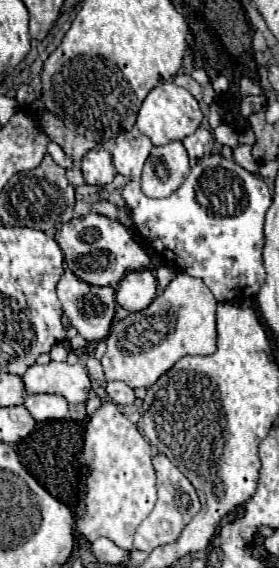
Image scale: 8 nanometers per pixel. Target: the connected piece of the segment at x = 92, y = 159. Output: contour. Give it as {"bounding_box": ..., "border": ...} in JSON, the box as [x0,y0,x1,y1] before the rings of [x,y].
{"bounding_box":[83,144,115,186],"border":[[[97,144],[83,156],[83,178],[87,184],[93,186],[105,186],[115,178],[115,168],[111,162],[111,154],[105,150],[105,146]]]}

